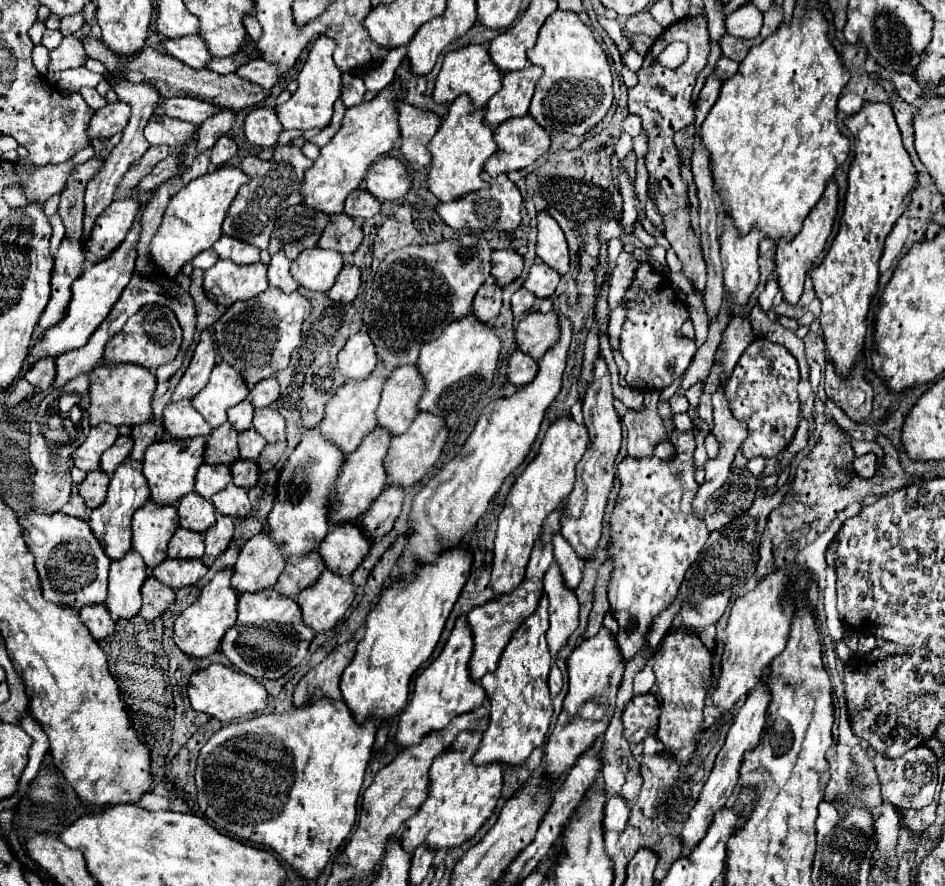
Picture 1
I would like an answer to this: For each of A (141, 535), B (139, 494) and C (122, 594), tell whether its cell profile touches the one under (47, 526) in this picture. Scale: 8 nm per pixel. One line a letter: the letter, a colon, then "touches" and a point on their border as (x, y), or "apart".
A: apart
B: touches (98, 540)
C: touches (108, 581)

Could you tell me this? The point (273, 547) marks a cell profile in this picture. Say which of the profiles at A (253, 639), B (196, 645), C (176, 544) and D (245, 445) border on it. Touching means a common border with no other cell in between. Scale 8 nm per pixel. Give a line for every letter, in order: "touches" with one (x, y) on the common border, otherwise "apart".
A: touches (256, 591)
B: touches (231, 581)
C: apart
D: apart

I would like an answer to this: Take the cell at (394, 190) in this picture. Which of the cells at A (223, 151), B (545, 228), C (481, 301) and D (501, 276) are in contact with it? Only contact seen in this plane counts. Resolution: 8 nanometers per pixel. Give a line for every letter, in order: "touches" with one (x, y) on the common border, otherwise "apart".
A: apart
B: apart
C: apart
D: apart

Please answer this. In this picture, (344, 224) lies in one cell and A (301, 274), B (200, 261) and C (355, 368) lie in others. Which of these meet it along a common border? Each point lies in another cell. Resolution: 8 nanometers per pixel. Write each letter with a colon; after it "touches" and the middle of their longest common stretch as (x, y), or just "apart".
A: touches (330, 249)
B: apart
C: apart

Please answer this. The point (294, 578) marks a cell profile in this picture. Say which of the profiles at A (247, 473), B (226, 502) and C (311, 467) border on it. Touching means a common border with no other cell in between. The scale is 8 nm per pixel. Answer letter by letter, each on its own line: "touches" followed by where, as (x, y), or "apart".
A: apart
B: apart
C: touches (301, 555)

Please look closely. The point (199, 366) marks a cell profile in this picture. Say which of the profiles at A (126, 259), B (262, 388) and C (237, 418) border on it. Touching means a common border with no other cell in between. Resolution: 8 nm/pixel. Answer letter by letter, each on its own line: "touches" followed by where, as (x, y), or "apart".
A: apart
B: apart
C: apart

